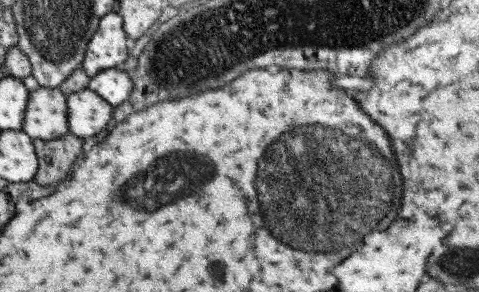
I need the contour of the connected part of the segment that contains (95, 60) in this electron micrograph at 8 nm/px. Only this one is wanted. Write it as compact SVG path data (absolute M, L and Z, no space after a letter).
M116 11L100 19L96 32L88 42L81 68L92 79L96 72L119 68L128 58L127 34L123 18Z

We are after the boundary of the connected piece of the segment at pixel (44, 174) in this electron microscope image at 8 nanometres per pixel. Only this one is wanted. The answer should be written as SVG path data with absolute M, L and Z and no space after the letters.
M72 133L54 140L33 139L38 155L38 172L34 180L40 186L58 183L66 178L82 151L83 139Z

